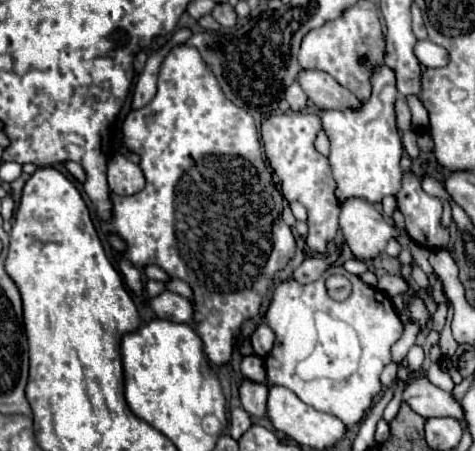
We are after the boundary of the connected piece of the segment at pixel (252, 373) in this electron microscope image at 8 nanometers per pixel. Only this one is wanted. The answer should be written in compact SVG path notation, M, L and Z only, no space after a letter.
M246 356L242 360L242 374L244 374L246 380L252 380L252 382L264 382L266 380L264 364L256 356Z

